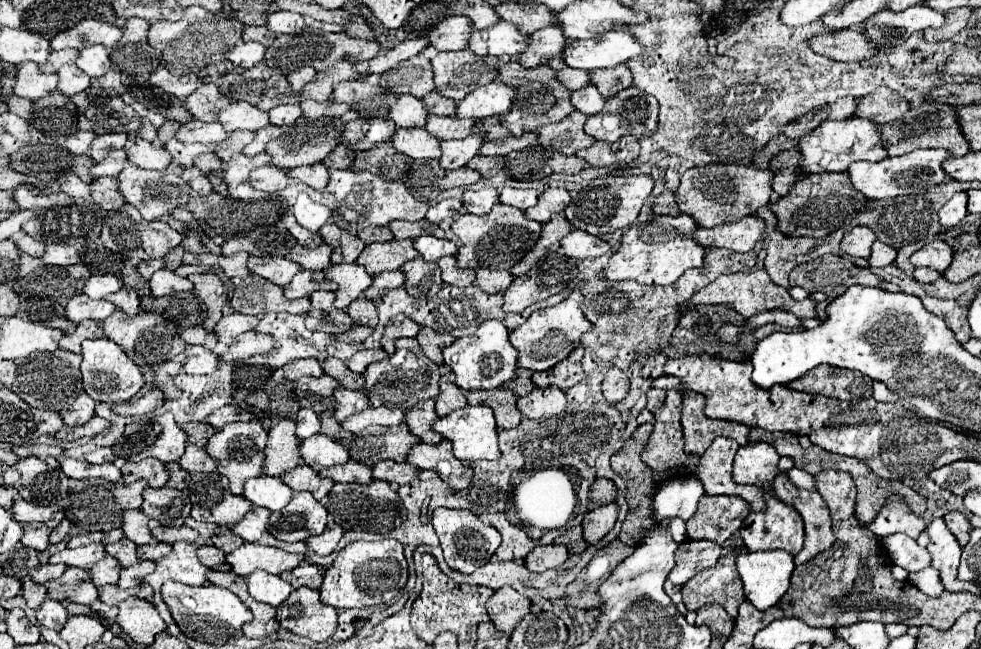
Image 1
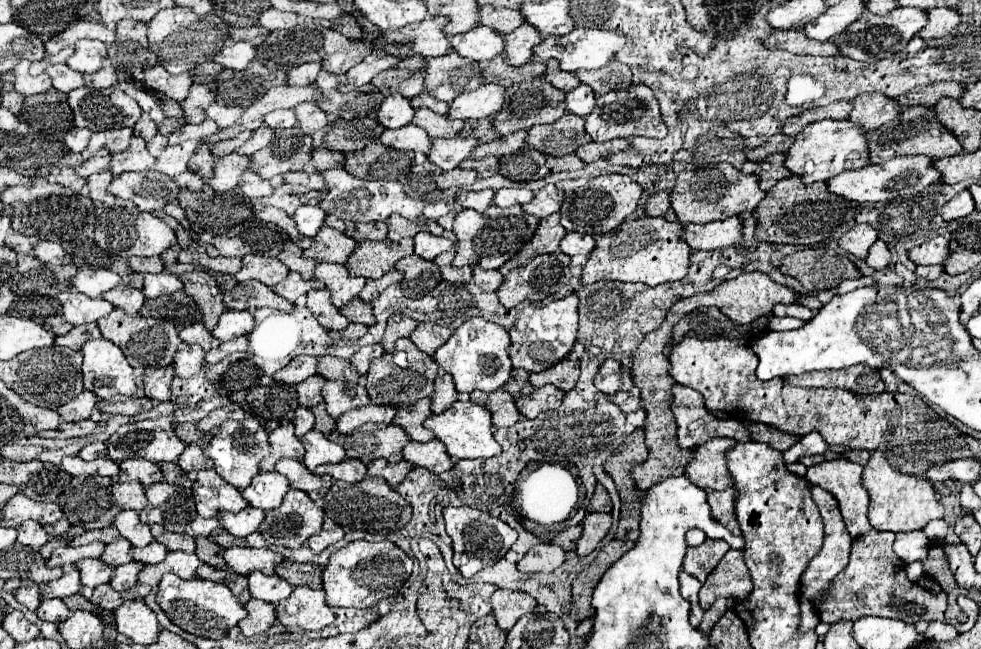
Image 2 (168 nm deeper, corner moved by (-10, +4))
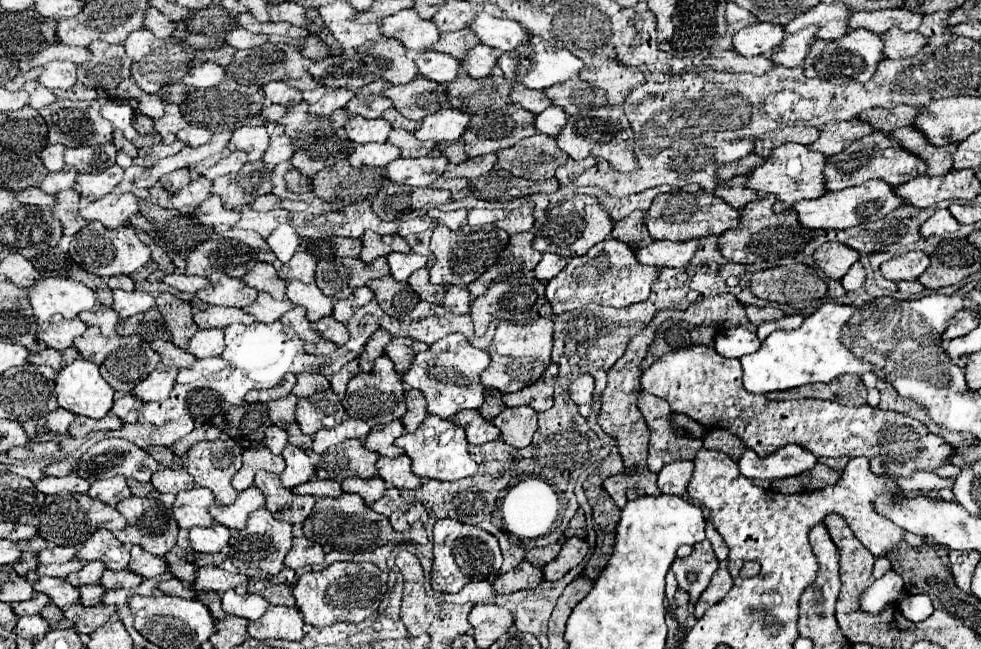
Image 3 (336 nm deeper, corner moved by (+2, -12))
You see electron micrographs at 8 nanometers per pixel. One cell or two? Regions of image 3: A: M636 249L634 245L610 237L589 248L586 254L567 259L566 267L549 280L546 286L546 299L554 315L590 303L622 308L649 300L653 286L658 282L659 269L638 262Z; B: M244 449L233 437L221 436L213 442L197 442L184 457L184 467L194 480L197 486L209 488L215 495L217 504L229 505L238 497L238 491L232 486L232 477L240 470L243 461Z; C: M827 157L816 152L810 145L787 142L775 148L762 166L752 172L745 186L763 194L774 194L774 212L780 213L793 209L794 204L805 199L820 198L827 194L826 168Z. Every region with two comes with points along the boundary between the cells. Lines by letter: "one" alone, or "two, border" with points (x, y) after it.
A: one
B: one
C: one

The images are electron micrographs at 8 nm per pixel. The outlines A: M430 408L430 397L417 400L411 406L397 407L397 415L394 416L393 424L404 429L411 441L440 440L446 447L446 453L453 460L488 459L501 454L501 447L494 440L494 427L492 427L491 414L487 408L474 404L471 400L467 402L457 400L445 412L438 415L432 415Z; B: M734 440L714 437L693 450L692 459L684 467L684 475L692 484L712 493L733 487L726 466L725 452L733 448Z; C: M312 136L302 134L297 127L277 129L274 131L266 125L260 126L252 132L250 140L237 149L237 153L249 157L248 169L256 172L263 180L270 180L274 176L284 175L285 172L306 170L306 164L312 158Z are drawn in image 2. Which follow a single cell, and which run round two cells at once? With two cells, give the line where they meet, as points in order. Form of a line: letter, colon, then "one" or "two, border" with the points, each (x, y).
A: two, border (431, 415), (423, 424), (433, 433), (435, 438)
B: one
C: two, border (275, 131), (266, 145), (248, 156)

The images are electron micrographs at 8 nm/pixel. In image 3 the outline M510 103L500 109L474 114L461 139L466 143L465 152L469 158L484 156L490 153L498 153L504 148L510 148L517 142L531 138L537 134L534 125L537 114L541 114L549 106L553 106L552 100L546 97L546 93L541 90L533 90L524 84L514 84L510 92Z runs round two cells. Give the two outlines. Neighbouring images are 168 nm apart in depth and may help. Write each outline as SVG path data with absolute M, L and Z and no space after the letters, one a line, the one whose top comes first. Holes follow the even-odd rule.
M514 84L510 92L511 102L520 104L522 108L533 112L533 114L541 114L549 106L553 106L552 100L546 97L546 93L541 90L533 90L524 84Z
M511 102L502 106L500 109L482 112L482 114L474 114L461 139L466 143L465 152L469 158L475 156L484 156L490 153L498 153L504 148L510 148L517 142L531 138L537 134L536 126L534 125L537 114L529 112L520 106L520 104Z

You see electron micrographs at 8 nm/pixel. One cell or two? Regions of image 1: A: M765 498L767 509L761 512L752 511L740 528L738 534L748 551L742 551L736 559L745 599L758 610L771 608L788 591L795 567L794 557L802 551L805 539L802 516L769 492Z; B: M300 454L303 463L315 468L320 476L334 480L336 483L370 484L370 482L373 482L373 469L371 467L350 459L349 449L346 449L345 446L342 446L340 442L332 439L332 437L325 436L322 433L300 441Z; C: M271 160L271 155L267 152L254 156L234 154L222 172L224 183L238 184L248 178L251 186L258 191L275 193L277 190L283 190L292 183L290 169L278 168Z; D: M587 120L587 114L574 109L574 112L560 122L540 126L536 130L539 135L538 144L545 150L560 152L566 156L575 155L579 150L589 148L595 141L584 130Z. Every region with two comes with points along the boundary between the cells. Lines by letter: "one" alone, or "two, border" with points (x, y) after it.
A: two, border (748, 551), (780, 548), (787, 551), (793, 557)
B: two, border (350, 460), (329, 467), (323, 467), (318, 472)
C: two, border (271, 163), (256, 167), (248, 175), (248, 178)
D: one

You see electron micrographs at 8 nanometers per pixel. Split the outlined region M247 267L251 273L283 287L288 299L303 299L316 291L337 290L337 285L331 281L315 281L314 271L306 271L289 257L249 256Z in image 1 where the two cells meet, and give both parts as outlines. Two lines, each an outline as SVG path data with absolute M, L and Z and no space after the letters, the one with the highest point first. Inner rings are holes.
M249 256L247 267L251 273L274 284L279 284L280 287L290 284L292 277L303 269L300 264L289 257L278 256Z
M300 270L296 276L292 277L290 284L283 287L284 296L288 299L303 299L311 296L316 291L332 291L337 290L337 285L331 281L318 282L313 279L314 271Z

